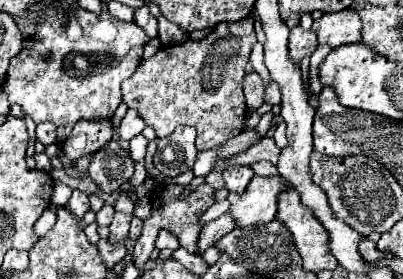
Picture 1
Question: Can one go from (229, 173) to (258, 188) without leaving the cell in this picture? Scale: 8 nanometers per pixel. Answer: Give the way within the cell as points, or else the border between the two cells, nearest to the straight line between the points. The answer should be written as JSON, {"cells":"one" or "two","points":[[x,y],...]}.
{"cells":"two","points":[[230,193],[236,193],[239,195],[243,194],[246,191],[246,188],[248,187],[250,180],[252,180],[252,178],[255,175]]}

